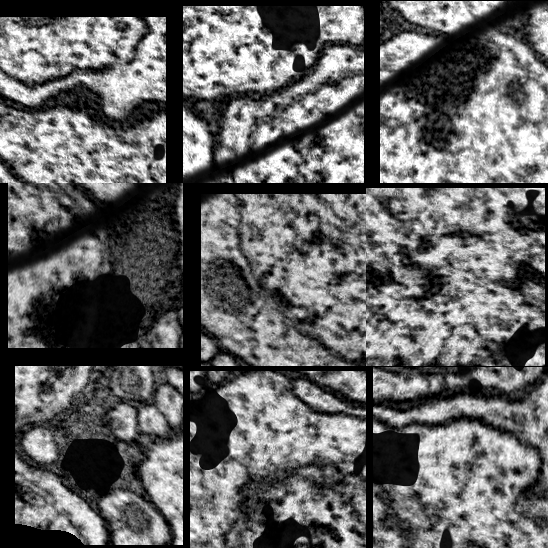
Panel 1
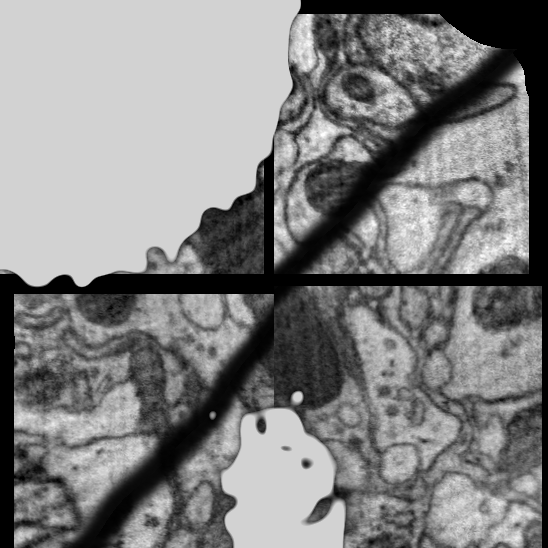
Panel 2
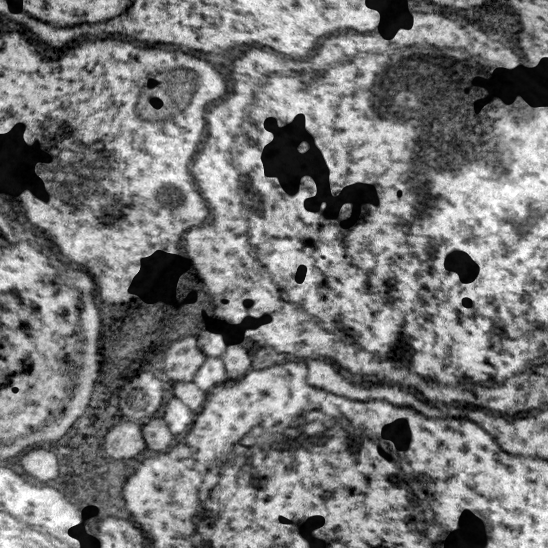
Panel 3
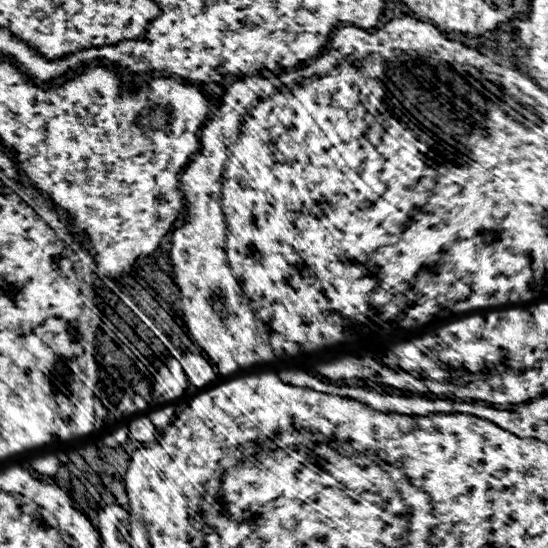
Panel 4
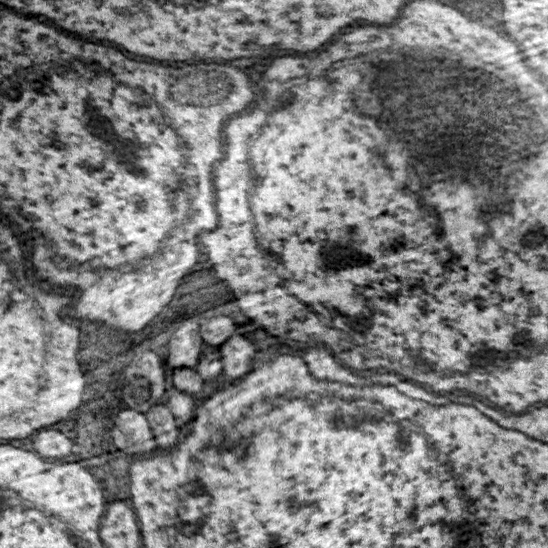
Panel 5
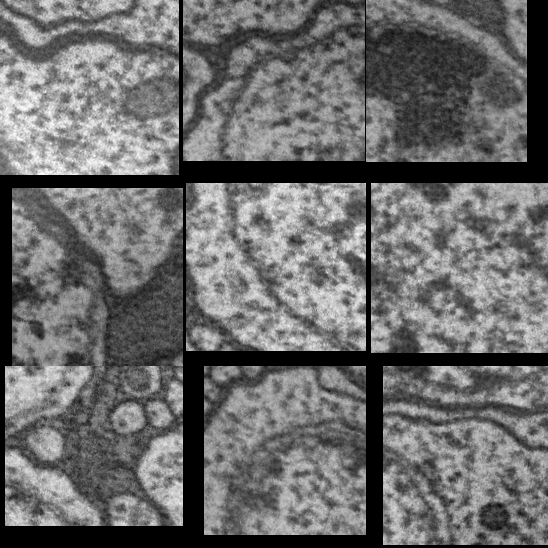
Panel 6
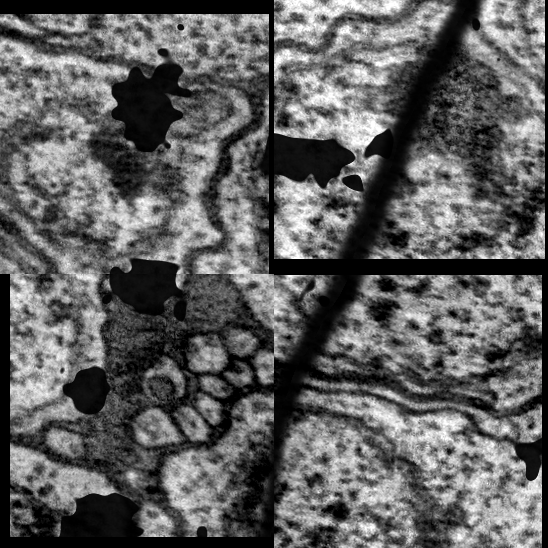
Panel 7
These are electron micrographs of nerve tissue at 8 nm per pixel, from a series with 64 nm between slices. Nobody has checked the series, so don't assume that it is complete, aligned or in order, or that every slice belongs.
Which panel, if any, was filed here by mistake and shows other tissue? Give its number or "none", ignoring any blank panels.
2

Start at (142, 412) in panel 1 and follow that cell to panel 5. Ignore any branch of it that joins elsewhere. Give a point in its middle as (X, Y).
(162, 423)

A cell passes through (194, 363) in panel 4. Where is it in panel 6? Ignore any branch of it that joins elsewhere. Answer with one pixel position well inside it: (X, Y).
(209, 339)

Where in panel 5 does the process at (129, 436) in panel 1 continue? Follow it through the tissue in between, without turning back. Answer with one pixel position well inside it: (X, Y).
(131, 432)

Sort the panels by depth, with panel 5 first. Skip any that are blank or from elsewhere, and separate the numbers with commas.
5, 7, 3, 6, 4, 1

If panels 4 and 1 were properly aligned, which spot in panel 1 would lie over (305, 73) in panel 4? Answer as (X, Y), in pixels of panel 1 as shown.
(299, 90)

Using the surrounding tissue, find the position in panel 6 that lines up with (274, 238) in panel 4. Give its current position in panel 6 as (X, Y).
(282, 198)

